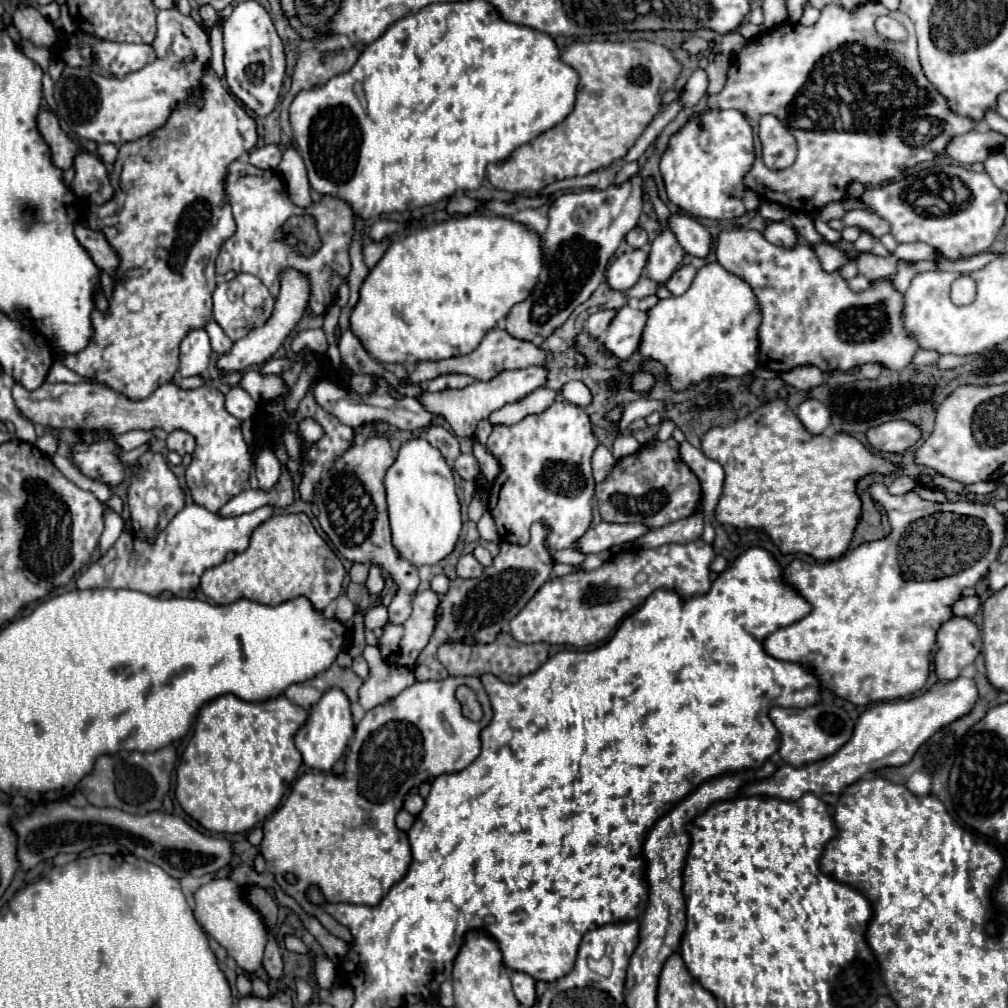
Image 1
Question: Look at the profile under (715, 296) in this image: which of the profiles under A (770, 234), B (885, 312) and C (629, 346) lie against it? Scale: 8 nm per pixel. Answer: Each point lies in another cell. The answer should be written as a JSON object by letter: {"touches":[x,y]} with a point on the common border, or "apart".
{"A":"apart","B":{"touches":[753,297]},"C":{"touches":[642,331]}}

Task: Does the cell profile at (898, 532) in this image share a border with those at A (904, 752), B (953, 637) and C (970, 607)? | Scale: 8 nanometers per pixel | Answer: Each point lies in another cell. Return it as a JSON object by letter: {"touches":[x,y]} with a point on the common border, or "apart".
{"A":{"touches":[890,699]},"B":{"touches":[936,633]},"C":{"touches":[952,605]}}

